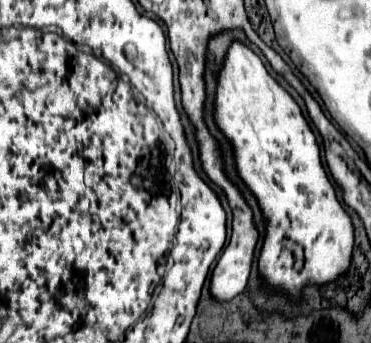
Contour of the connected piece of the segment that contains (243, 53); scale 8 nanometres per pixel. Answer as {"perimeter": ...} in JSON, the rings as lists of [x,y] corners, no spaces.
{"perimeter":[[[233,42],[225,64],[219,72],[215,96],[215,122],[231,140],[237,158],[237,172],[247,188],[257,196],[257,202],[267,220],[267,234],[259,256],[259,272],[273,288],[283,288],[293,298],[301,294],[305,284],[327,284],[345,274],[353,252],[351,218],[337,200],[335,188],[323,170],[319,146],[297,102],[275,82],[261,58],[247,46]]]}

